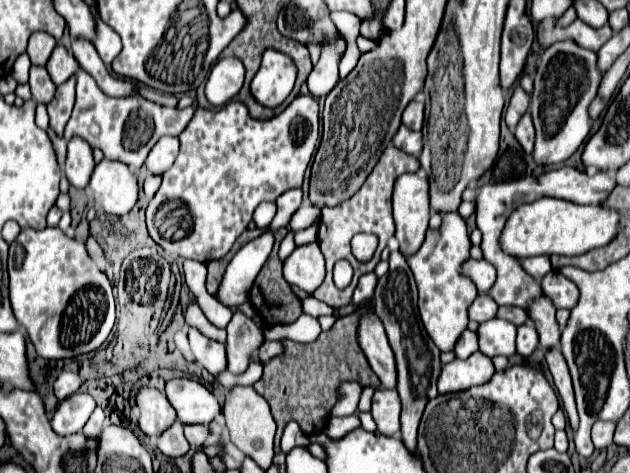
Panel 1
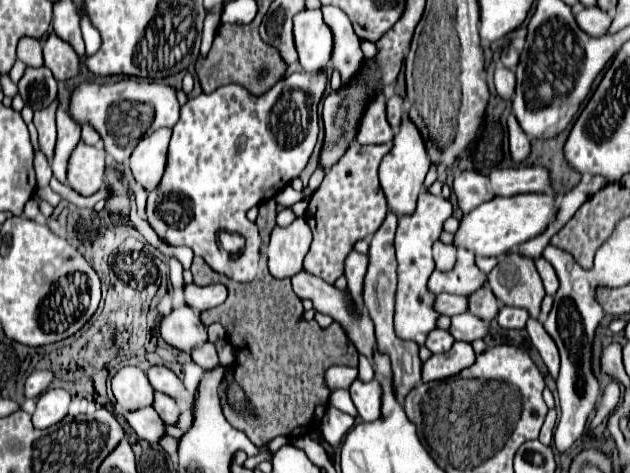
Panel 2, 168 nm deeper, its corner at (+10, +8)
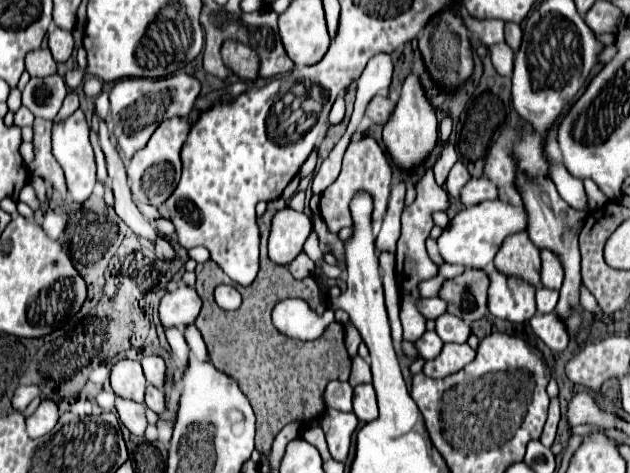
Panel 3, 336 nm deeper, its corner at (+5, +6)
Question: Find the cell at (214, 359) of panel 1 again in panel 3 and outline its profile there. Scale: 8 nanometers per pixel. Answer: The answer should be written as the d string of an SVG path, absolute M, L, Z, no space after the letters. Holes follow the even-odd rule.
M179 286L173 292L167 292L159 306L159 318L163 328L181 328L195 324L201 310L201 298L195 288Z

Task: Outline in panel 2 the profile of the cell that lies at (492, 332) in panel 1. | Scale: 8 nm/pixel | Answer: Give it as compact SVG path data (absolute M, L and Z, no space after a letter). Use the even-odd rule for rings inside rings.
M464 312L460 316L452 316L450 320L452 320L450 334L454 336L454 340L472 342L472 340L484 338L488 334L488 324L478 320L476 316L470 316L470 312Z

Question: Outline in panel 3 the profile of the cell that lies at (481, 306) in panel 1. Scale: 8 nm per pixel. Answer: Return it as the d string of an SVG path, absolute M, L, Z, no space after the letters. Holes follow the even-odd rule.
M421 298L419 304L417 304L419 312L429 318L429 320L435 320L439 318L441 314L447 312L447 302L443 302L441 298Z

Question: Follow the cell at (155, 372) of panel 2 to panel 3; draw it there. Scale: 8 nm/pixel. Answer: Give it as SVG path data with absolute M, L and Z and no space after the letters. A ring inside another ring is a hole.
M147 356L147 358L141 360L141 366L143 366L147 382L153 384L153 386L157 386L157 388L163 388L165 374L167 374L167 366L165 366L163 358L159 358L159 356Z

